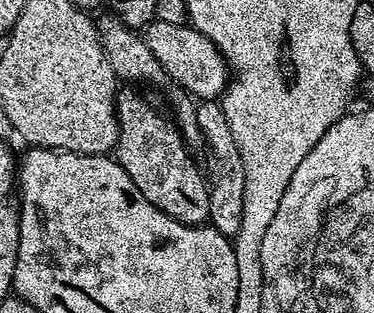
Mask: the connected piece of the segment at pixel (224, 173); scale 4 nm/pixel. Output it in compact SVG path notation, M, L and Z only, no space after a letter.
M215 100L202 101L197 107L197 124L201 128L205 146L209 148L211 156L211 166L213 168L211 174L209 172L208 190L210 192L210 216L208 218L209 224L215 230L221 232L223 235L233 238L237 236L242 222L242 211L244 208L245 196L245 172L244 165L241 163L240 150L236 146L236 141L233 140L233 134L229 129L229 122L225 117L225 112L222 105Z

